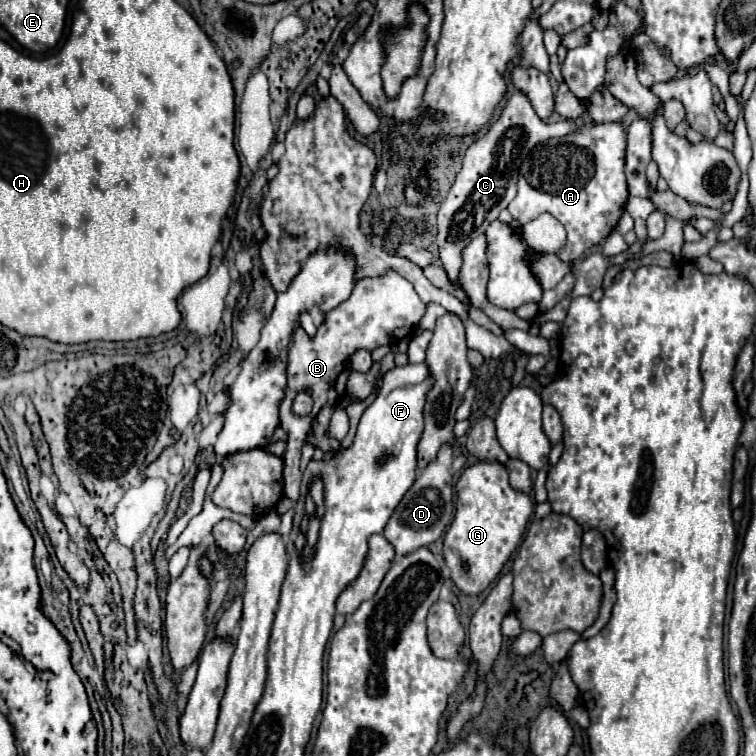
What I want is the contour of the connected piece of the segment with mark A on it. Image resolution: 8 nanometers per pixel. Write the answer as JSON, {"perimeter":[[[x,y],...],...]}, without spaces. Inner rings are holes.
{"perimeter":[[[604,122],[604,124],[580,124],[572,134],[562,138],[550,138],[532,148],[532,152],[520,164],[518,174],[518,194],[508,204],[508,212],[512,218],[520,220],[522,224],[536,220],[542,212],[552,214],[568,234],[566,246],[556,252],[556,256],[570,264],[592,246],[598,246],[618,224],[620,216],[624,214],[624,206],[628,200],[628,188],[624,182],[624,128],[618,122]]]}

